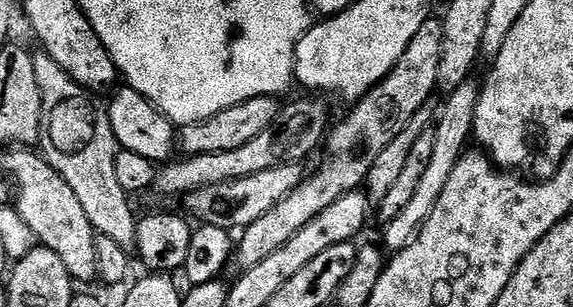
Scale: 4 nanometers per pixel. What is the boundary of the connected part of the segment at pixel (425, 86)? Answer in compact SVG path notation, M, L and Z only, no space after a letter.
M429 17L421 29L417 29L413 41L409 41L405 53L401 53L397 65L393 65L390 73L364 99L358 100L348 110L352 111L335 128L330 128L325 139L327 160L323 167L317 168L312 175L310 172L299 187L293 189L285 201L281 201L281 205L273 205L265 217L242 228L240 235L243 236L237 239L233 251L233 267L236 267L236 272L242 273L253 269L253 265L261 265L261 261L265 261L265 257L271 253L277 253L277 249L281 249L289 237L305 229L305 225L309 225L317 213L325 213L325 209L341 201L345 193L360 190L366 184L373 161L405 129L409 119L429 103L431 90L436 90L439 42L442 40L442 22L438 18Z

